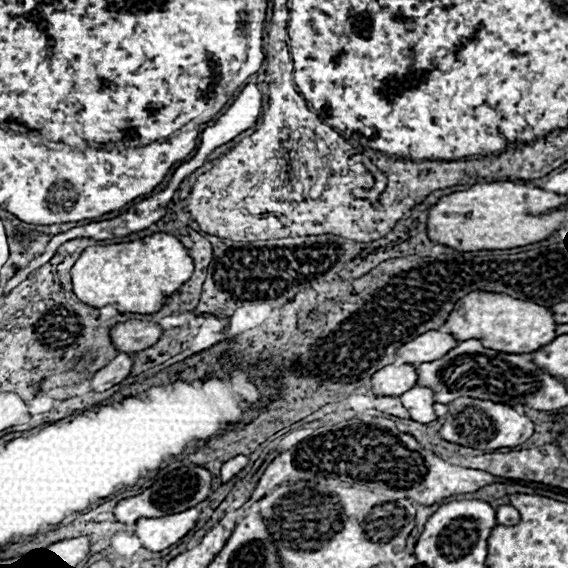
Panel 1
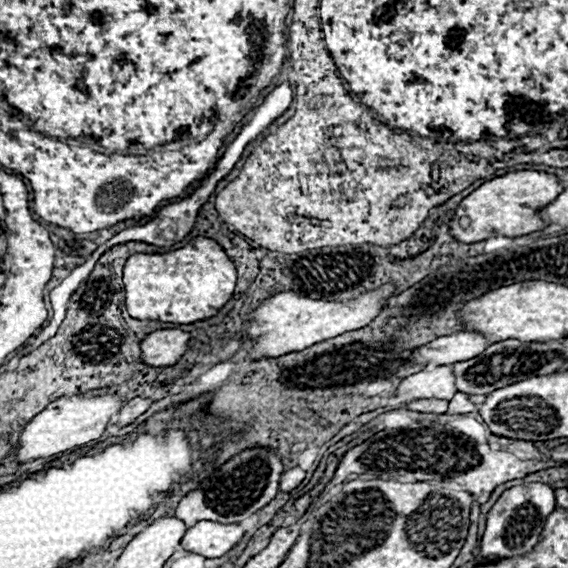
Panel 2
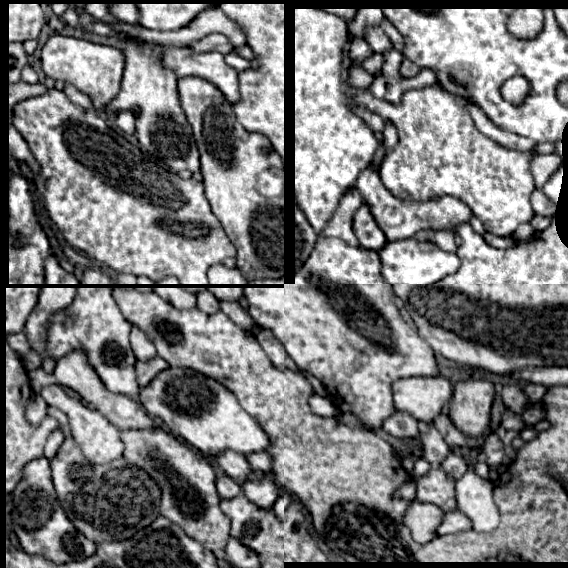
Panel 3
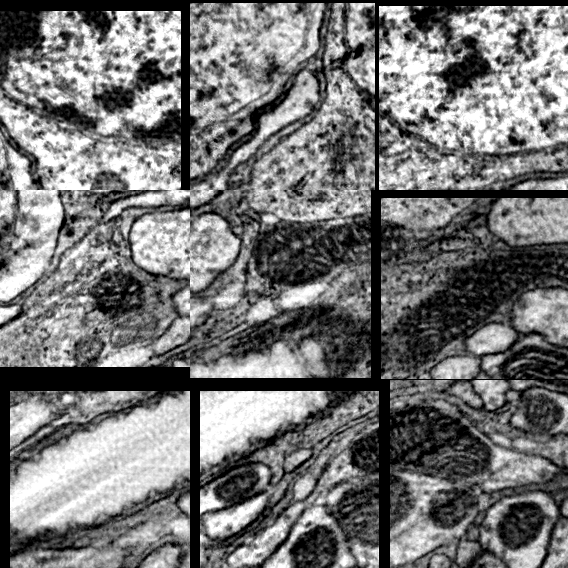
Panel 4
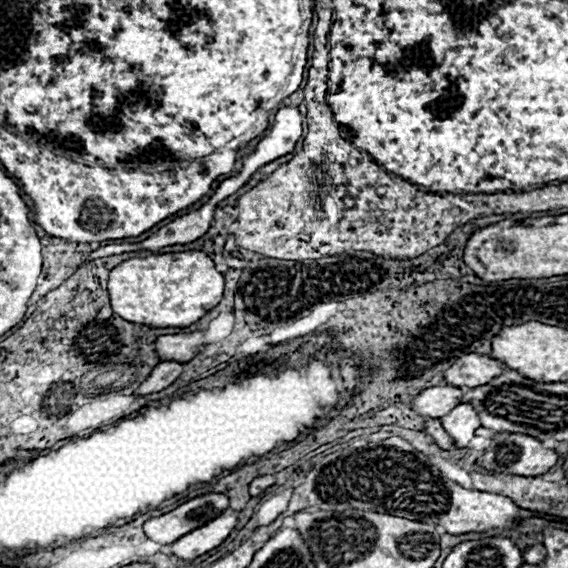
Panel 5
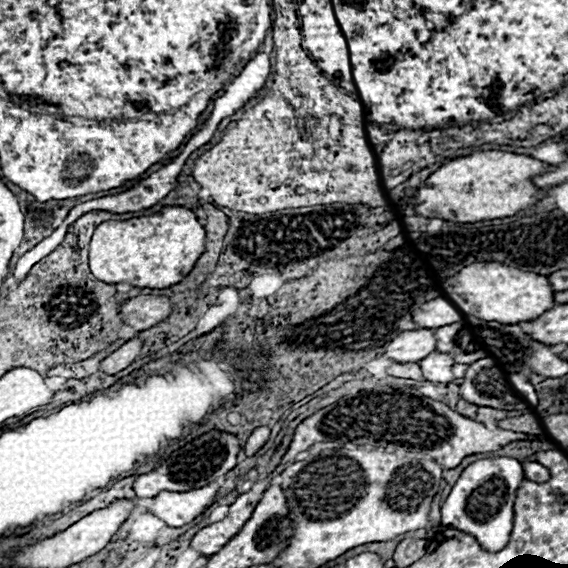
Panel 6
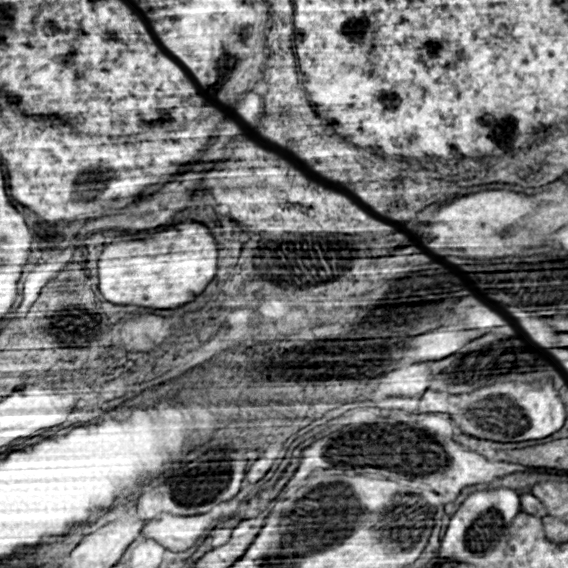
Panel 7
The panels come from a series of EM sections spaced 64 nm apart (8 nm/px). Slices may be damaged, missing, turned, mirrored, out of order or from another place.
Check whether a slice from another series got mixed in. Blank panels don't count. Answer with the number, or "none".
3

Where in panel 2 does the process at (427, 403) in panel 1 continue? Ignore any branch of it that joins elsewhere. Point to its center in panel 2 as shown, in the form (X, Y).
(460, 406)

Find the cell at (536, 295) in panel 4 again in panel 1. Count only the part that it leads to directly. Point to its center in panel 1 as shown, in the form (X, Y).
(509, 325)

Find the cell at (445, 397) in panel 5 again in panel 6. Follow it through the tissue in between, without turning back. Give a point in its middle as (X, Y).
(413, 346)

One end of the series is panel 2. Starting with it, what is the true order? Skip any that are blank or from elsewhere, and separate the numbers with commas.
2, 7, 6, 1, 4, 5

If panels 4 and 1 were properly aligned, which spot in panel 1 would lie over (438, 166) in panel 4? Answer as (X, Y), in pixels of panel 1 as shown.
(382, 176)

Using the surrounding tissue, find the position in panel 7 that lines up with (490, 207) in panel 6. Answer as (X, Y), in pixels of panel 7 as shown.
(498, 247)

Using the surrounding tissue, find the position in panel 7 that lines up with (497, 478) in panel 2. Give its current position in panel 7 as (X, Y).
(462, 479)

